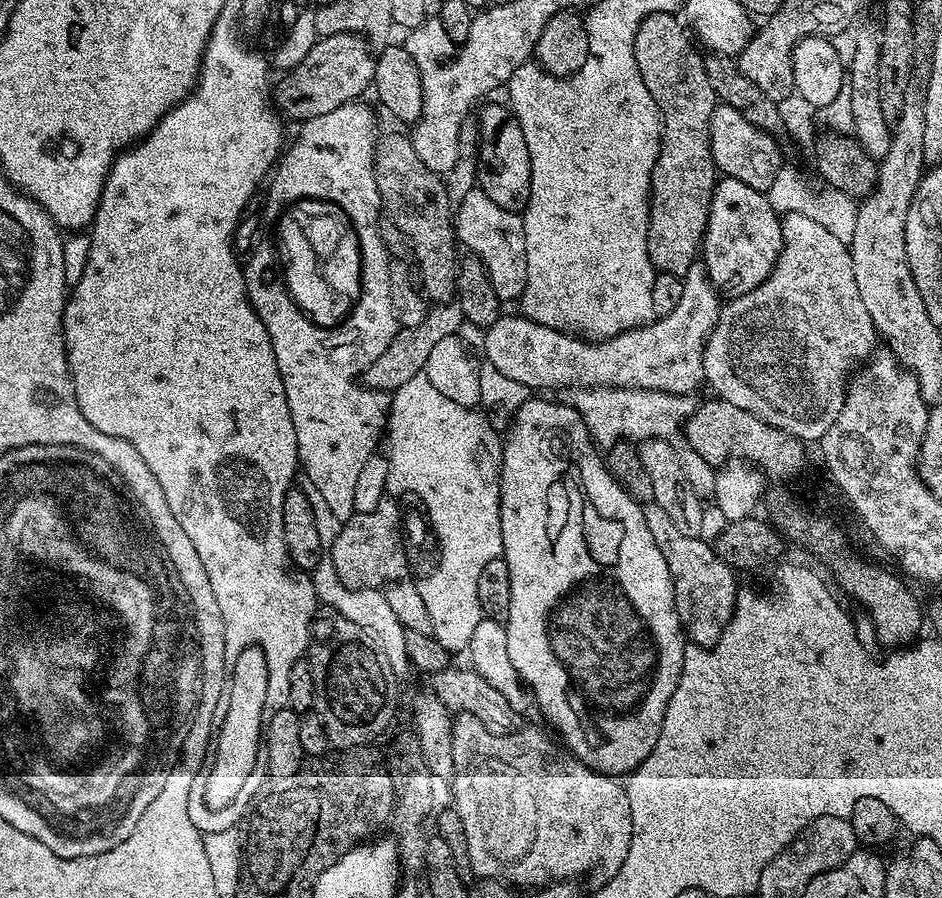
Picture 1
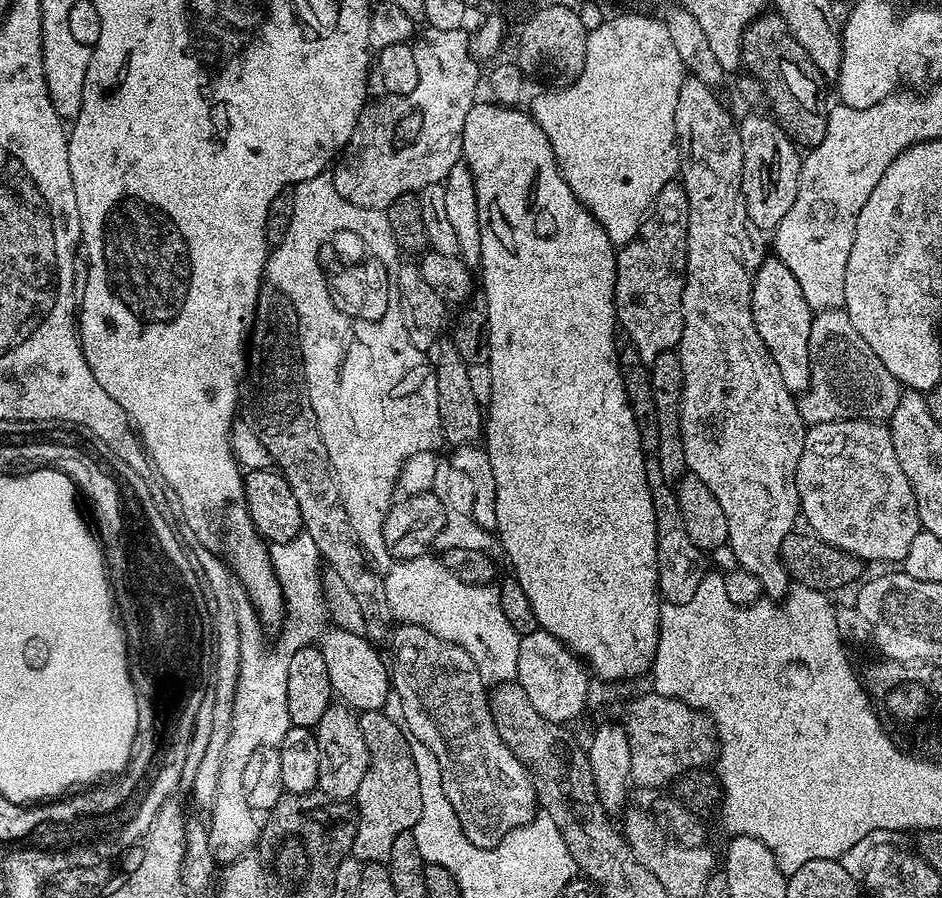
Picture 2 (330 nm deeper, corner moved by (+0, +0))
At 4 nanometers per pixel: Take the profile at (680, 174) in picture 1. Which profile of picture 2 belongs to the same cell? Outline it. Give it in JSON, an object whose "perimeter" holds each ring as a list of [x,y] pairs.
{"perimeter":[[[673,182],[658,190],[652,207],[648,209],[638,234],[616,253],[616,319],[619,327],[628,335],[627,343],[638,350],[638,358],[650,365],[658,354],[671,352],[677,347],[684,329],[682,314],[682,294],[688,261],[688,219],[690,210],[686,202],[683,184]]]}

